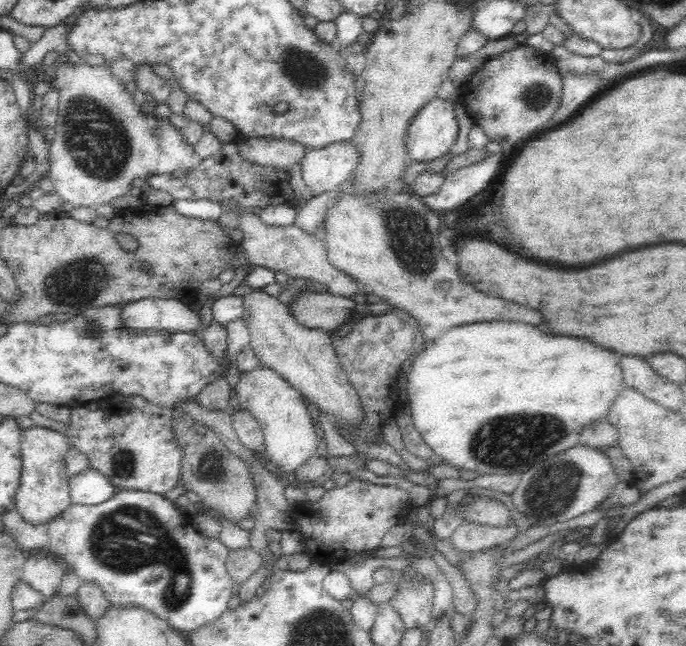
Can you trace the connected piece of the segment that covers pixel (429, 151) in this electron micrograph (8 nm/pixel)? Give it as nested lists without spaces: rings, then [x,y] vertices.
[[[439,96],[426,102],[410,120],[406,127],[404,145],[406,145],[406,158],[409,162],[432,162],[446,155],[458,140],[458,122],[453,106],[456,101],[443,100]]]

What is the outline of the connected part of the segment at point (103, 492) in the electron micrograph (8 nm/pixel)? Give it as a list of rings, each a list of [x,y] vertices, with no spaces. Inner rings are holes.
[[[92,467],[69,475],[69,493],[74,504],[95,505],[110,500],[118,488],[106,475]]]

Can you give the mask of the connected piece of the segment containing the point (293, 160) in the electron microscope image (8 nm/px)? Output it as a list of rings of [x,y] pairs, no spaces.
[[[273,135],[245,137],[236,144],[242,157],[248,161],[288,169],[300,163],[306,153],[306,146],[302,142],[290,138],[275,138]]]

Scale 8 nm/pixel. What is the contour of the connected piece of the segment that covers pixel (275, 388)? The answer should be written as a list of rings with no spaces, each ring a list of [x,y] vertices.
[[[260,362],[256,368],[241,372],[240,380],[233,390],[239,408],[247,410],[262,429],[264,445],[272,463],[295,472],[300,463],[316,455],[318,434],[308,411],[308,404],[302,393],[282,378],[278,371]]]

